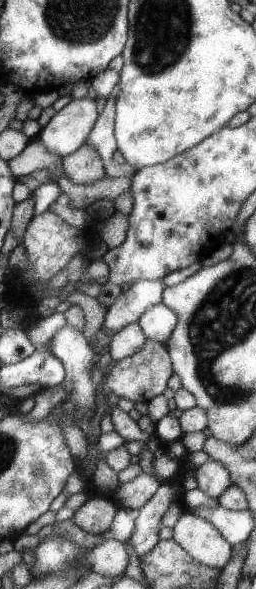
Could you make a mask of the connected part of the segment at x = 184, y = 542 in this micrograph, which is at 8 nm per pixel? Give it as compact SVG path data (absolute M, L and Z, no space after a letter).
M188 508L173 528L173 539L201 566L221 570L231 558L232 547L219 530Z

